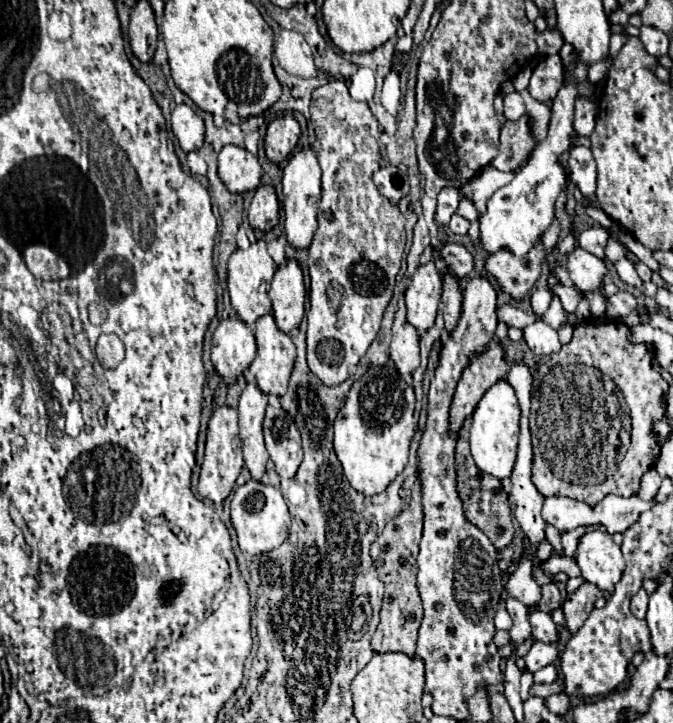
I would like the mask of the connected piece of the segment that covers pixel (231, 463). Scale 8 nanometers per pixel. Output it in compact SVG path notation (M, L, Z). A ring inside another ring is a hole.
M230 406L218 408L208 424L208 440L206 440L206 456L200 470L200 482L198 482L198 494L202 498L212 500L214 504L222 504L224 498L232 492L236 478L240 476L244 468L242 448L240 448L240 436L238 436L238 412Z

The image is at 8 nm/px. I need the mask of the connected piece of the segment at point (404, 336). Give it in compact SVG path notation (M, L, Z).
M398 304L398 312L392 326L390 358L400 374L412 374L420 366L418 332L406 322L406 306Z

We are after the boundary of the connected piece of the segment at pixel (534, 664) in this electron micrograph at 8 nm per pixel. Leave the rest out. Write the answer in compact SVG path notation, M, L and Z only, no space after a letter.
M536 640L524 660L526 660L526 668L530 672L536 672L536 670L540 670L540 668L558 660L558 646L552 644L552 642L546 644L546 642Z

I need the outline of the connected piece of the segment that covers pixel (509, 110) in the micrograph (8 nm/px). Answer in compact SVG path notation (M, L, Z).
M512 92L512 94L506 94L504 96L504 116L506 120L512 120L516 122L520 116L526 114L526 108L524 108L524 100L518 92Z

